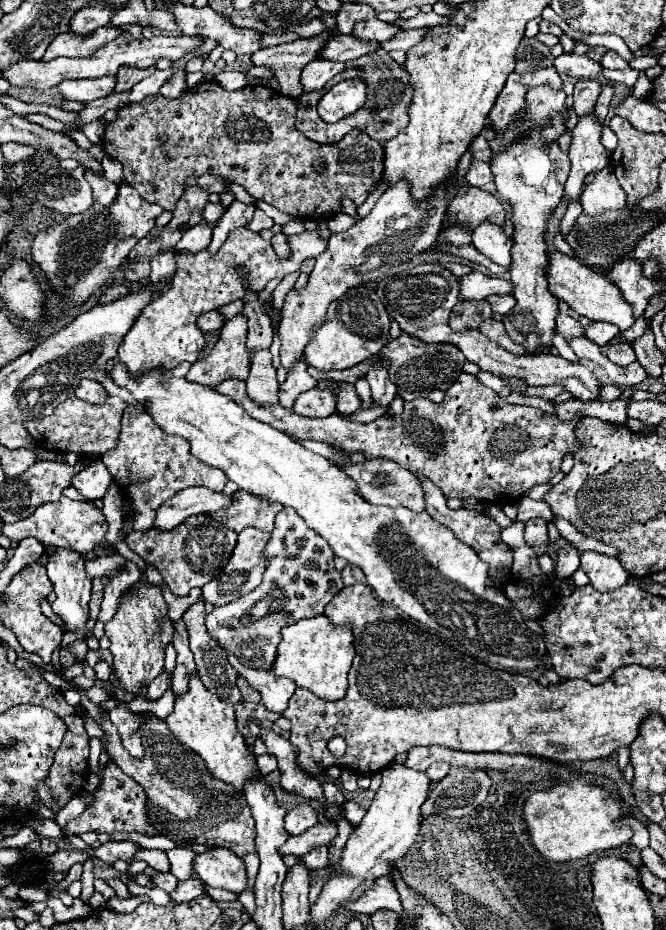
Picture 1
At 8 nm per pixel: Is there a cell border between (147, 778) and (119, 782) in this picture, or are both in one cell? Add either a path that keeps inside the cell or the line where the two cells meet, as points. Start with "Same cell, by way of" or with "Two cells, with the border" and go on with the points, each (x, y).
Two cells, with the border (113, 761), (116, 763), (116, 766), (120, 767), (122, 772), (125, 772), (144, 788), (145, 795), (147, 796), (147, 817), (149, 823), (157, 832)

